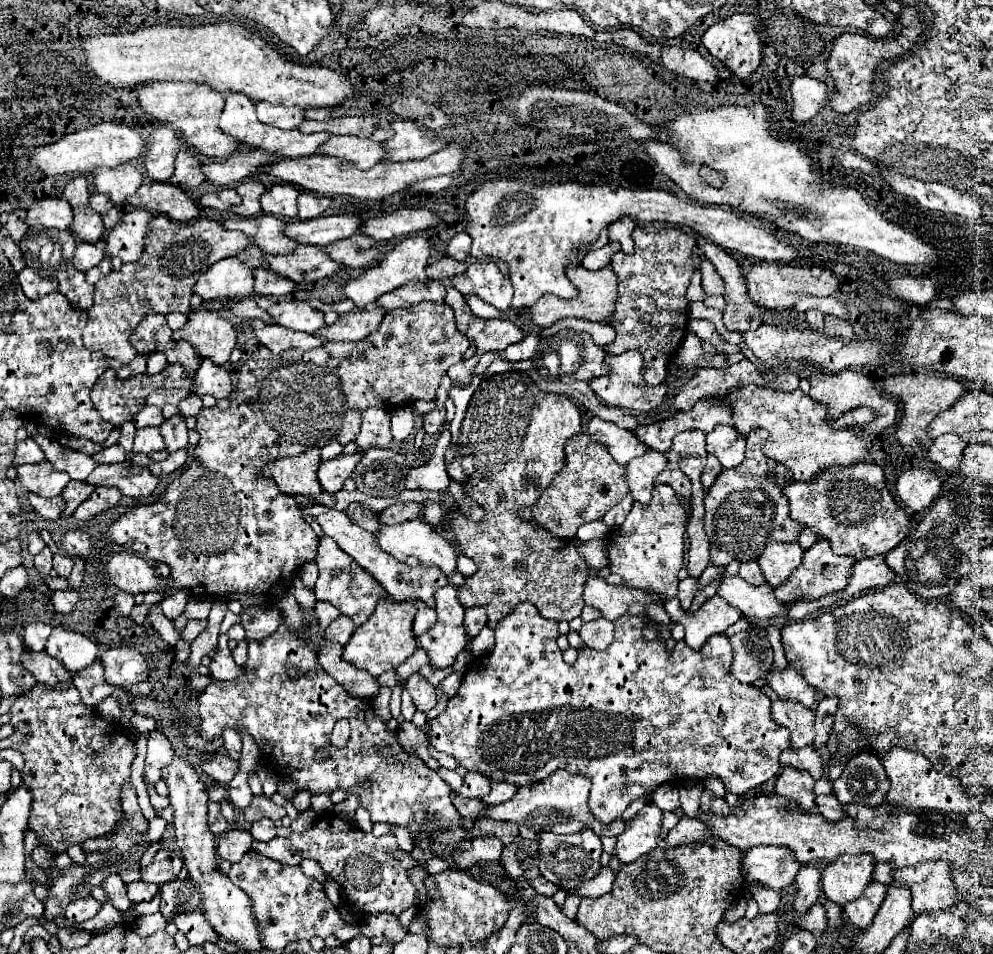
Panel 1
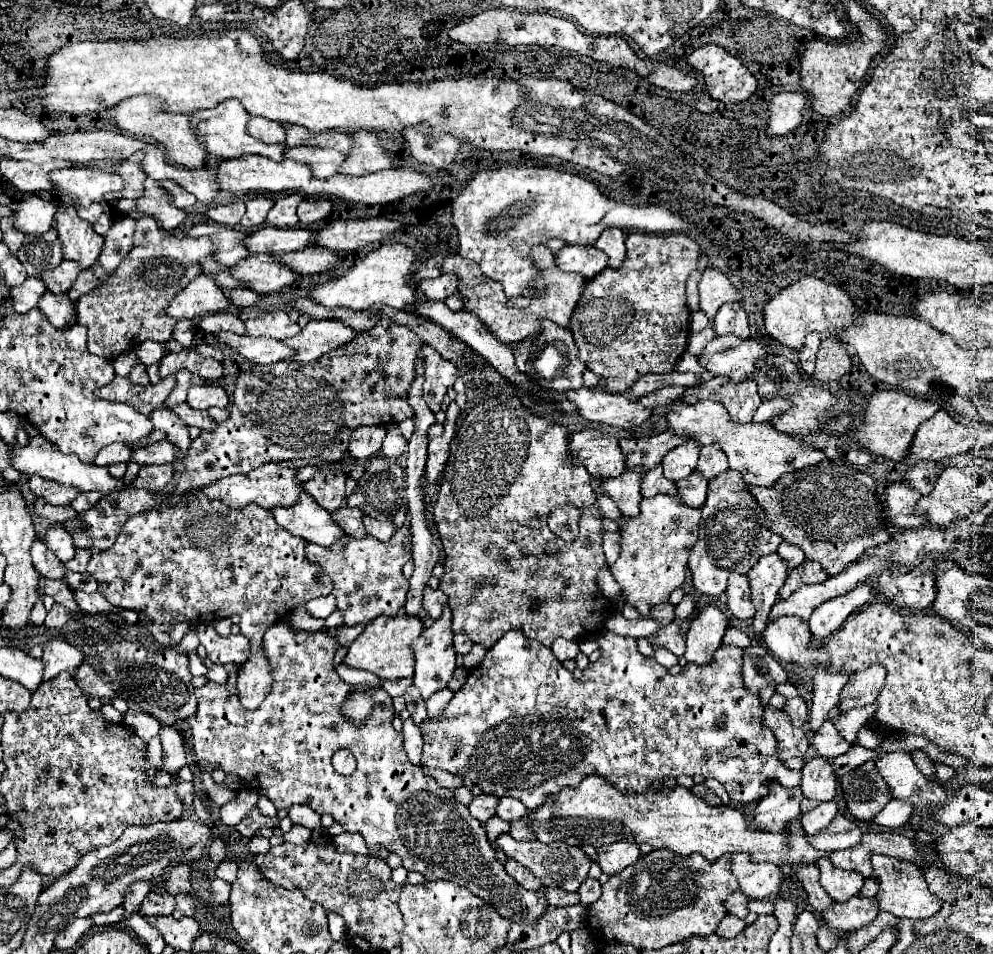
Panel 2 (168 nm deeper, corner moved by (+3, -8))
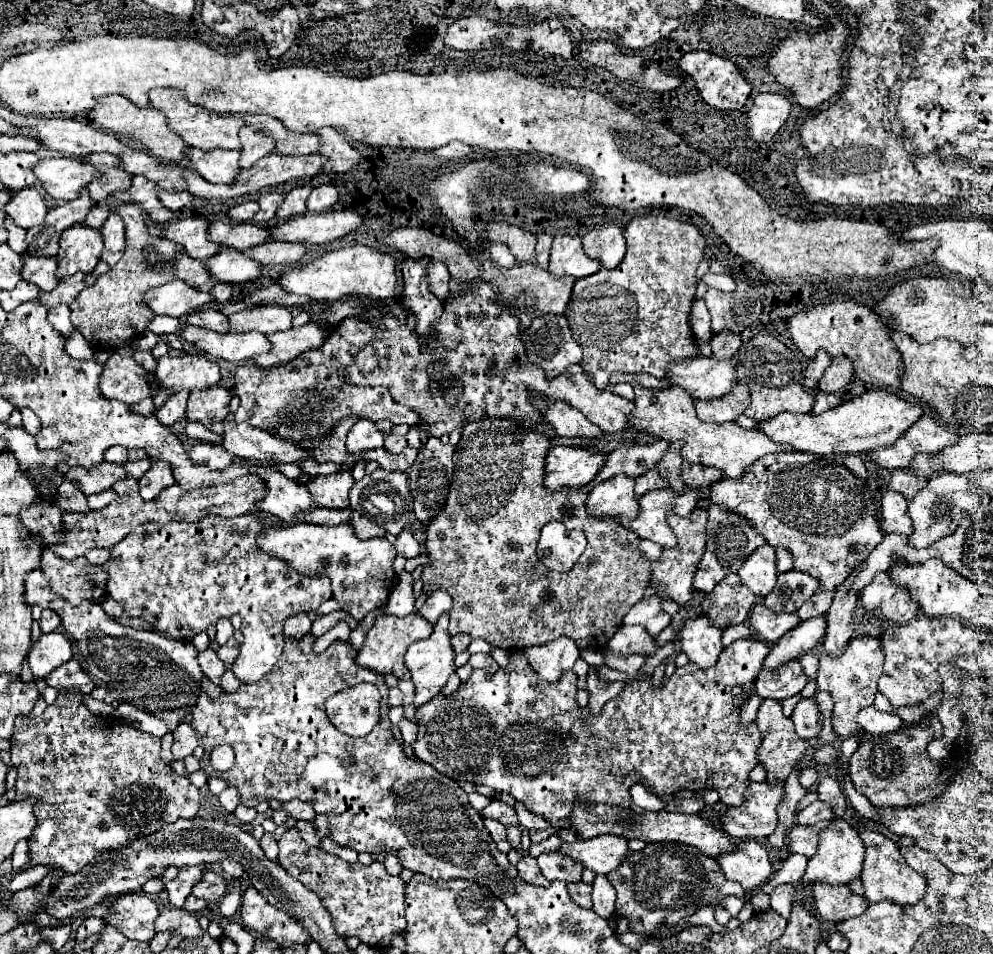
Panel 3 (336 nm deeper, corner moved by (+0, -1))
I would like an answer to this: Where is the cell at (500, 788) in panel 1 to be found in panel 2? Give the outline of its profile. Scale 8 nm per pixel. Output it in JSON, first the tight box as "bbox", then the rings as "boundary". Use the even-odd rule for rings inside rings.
{"bbox":[498,797,526,821],"boundary":[[[500,797],[498,799],[498,817],[504,821],[518,821],[526,815],[526,807],[520,801],[514,801],[514,797]]]}

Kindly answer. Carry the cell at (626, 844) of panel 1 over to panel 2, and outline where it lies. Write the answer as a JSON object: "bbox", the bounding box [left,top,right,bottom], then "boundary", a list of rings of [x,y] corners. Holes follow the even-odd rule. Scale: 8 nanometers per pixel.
{"bbox":[598,839,640,875],"boundary":[[[622,839],[610,845],[602,845],[598,849],[598,865],[602,873],[616,875],[626,867],[634,865],[640,857],[640,845],[634,839]]]}

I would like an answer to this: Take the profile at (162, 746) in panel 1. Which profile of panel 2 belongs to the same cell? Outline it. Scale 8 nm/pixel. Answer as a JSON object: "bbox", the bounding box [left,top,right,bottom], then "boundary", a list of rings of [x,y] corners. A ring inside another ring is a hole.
{"bbox":[160,725,186,775],"boundary":[[[164,725],[160,729],[160,741],[162,741],[162,767],[160,767],[160,771],[174,775],[180,767],[186,765],[182,735],[174,727]]]}

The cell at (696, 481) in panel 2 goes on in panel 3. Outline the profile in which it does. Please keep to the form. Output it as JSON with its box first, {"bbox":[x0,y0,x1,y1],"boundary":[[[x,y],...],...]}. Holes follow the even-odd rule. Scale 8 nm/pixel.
{"bbox":[621,488,703,548],"boundary":[[[671,488],[647,492],[643,498],[639,498],[639,516],[627,522],[621,518],[621,524],[633,530],[639,538],[653,540],[663,548],[673,548],[677,544],[677,538],[673,530],[667,526],[667,512],[673,510],[681,518],[689,516],[697,506],[701,494],[703,492],[699,488],[687,490],[681,496],[673,496]]]}

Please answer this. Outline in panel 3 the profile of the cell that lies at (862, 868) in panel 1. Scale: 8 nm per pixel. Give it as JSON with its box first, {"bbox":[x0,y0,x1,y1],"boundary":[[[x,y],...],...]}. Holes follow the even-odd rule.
{"bbox":[803,818,863,884],"boundary":[[[833,818],[831,824],[821,830],[819,834],[819,844],[817,844],[817,852],[815,856],[809,858],[809,866],[807,866],[807,874],[803,878],[803,882],[825,882],[825,884],[849,884],[851,880],[859,878],[863,868],[863,842],[859,838],[859,834],[845,822],[839,818]]]}

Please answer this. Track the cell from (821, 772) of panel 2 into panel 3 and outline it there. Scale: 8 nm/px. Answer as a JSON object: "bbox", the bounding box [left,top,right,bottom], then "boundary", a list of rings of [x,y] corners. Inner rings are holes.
{"bbox":[815,776,847,818],"boundary":[[[825,776],[825,778],[821,778],[815,790],[817,790],[817,794],[819,794],[819,800],[823,800],[825,804],[829,804],[831,810],[833,810],[833,814],[835,814],[837,818],[841,818],[841,816],[845,814],[845,808],[847,808],[845,796],[843,796],[841,784],[839,784],[839,780],[837,780],[835,776]]]}

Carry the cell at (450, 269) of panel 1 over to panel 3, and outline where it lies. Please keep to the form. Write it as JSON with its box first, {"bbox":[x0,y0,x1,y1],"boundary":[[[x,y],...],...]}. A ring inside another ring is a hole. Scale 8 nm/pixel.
{"bbox":[427,260,449,302],"boundary":[[[431,260],[427,266],[427,276],[429,276],[429,288],[431,292],[445,302],[449,298],[449,270],[443,262]]]}

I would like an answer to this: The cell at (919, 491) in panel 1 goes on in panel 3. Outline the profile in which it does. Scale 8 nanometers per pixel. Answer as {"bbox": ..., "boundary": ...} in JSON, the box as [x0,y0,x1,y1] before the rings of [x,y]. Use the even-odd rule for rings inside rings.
{"bbox":[881,492,913,534],"boundary":[[[885,492],[881,498],[881,530],[887,534],[913,534],[907,500],[899,492]]]}

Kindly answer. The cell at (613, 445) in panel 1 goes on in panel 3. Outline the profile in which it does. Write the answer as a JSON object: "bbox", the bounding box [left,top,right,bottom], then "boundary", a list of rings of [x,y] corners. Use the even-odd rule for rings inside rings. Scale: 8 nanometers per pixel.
{"bbox":[545,446,605,488],"boundary":[[[555,446],[545,456],[545,488],[579,488],[589,484],[605,464],[605,456],[587,448]]]}

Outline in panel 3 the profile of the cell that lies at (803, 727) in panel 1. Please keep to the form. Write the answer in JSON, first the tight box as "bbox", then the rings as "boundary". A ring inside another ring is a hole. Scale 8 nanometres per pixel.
{"bbox":[755,700,807,784],"boundary":[[[763,700],[761,706],[759,706],[759,712],[757,712],[757,718],[755,718],[755,724],[761,732],[761,746],[757,750],[757,758],[759,758],[759,764],[765,768],[767,772],[767,784],[777,784],[777,782],[783,782],[793,766],[801,760],[805,748],[807,748],[807,742],[801,740],[797,734],[795,734],[795,726],[791,722],[791,718],[787,718],[781,710],[781,702],[777,700]]]}

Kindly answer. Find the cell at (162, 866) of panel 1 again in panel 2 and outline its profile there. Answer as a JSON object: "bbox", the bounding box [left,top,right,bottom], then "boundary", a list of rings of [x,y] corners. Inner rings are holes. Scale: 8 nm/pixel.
{"bbox":[162,863,194,895],"boundary":[[[186,863],[184,865],[170,867],[170,873],[164,873],[162,875],[162,887],[170,895],[176,895],[180,891],[194,893],[194,889],[190,885],[190,867]]]}

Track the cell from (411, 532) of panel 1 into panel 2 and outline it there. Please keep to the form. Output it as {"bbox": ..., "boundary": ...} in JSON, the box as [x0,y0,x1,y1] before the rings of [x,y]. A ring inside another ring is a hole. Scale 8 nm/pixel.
{"bbox":[306,525,412,625],"boundary":[[[408,525],[400,527],[386,543],[368,535],[364,539],[344,537],[340,543],[330,547],[320,547],[314,543],[306,545],[306,557],[312,563],[318,563],[330,575],[334,583],[332,595],[336,597],[338,611],[342,613],[346,625],[372,621],[378,615],[394,617],[400,611],[409,589],[409,582],[402,574],[402,567],[412,559],[410,549],[406,549],[406,537]]]}

